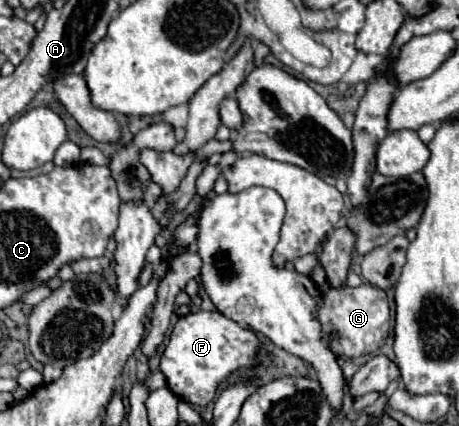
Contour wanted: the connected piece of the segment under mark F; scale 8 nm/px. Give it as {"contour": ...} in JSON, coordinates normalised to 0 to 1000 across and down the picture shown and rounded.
{"contour":[[[420,730],[416,739],[390,749],[377,768],[346,862],[364,890],[364,908],[390,937],[447,955],[468,937],[473,904],[499,880],[499,871],[556,852],[560,819],[564,800],[551,777],[521,768],[477,730]]]}

